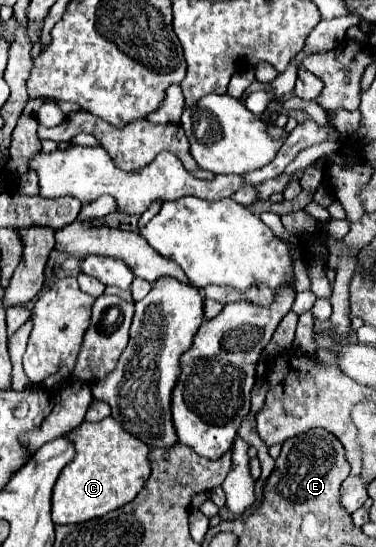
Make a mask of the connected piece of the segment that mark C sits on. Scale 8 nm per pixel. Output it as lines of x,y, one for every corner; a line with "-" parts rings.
106,417
100,423
84,421
70,431
68,437
74,441
78,455
62,469
54,487
52,519
56,525
84,523
102,517
130,503
144,487
150,471
150,447
130,435
112,417

